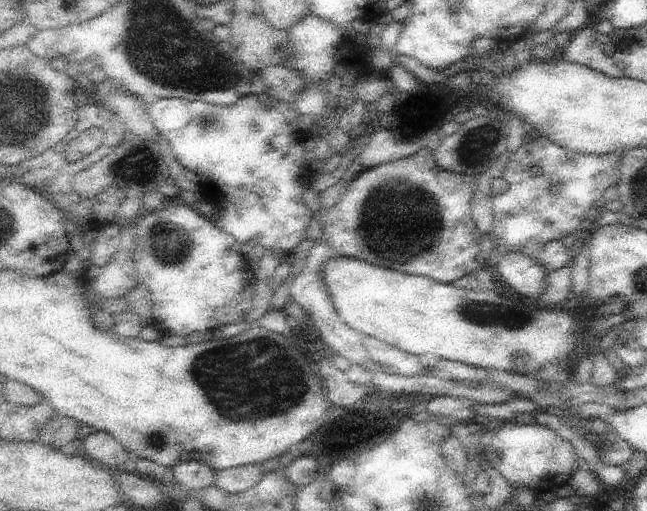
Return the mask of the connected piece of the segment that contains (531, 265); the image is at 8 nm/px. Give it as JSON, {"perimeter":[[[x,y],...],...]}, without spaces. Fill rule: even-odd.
{"perimeter":[[[521,252],[506,253],[498,264],[496,276],[507,282],[519,294],[532,300],[539,298],[546,286],[544,267]]]}

